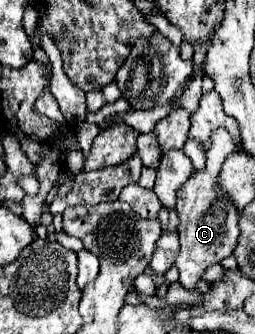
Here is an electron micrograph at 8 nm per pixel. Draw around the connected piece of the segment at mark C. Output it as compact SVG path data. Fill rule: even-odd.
M217 128L217 132L213 132L213 136L211 136L211 146L205 152L207 154L205 168L201 172L195 170L191 174L191 178L177 190L177 212L181 218L177 232L179 232L181 252L179 252L175 264L181 272L179 282L187 290L193 290L195 284L201 280L203 272L209 266L219 264L223 258L231 256L237 246L239 212L237 212L237 208L233 208L233 202L229 200L229 196L225 196L225 192L221 192L221 188L217 188L217 176L221 172L221 164L235 150L239 150L239 146L233 142L229 132L225 132L225 128Z

